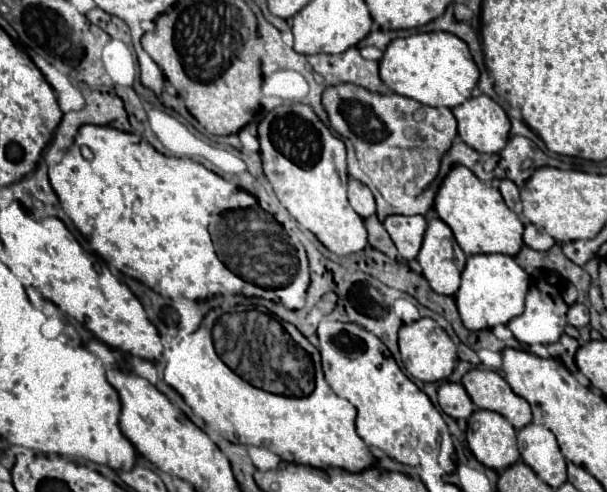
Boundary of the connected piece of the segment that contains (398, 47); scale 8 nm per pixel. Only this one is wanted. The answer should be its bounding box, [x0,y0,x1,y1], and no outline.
[379,33,479,107]

